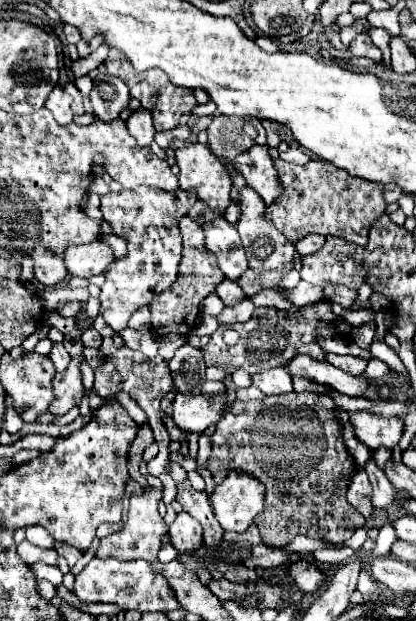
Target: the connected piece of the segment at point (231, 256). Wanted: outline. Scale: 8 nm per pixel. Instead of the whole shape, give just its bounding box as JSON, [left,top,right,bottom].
[204,217,248,281]

